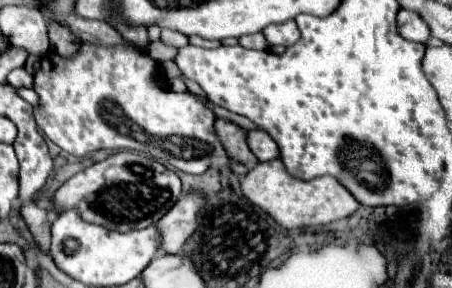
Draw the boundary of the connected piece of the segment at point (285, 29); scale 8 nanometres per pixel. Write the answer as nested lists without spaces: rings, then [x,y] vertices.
[[[286,21],[286,23],[280,23],[280,25],[264,27],[262,35],[266,37],[268,47],[276,47],[276,45],[290,47],[290,45],[294,45],[298,41],[300,31],[296,27],[296,21]]]

